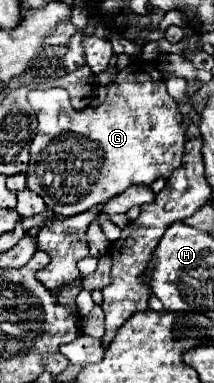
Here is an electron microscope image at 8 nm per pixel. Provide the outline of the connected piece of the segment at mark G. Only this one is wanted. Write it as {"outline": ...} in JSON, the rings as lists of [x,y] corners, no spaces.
{"outline":[[[143,73],[133,81],[115,79],[109,85],[107,99],[101,105],[87,107],[83,111],[75,111],[71,107],[69,95],[61,87],[29,91],[29,103],[39,119],[39,127],[31,143],[33,147],[27,167],[27,187],[37,191],[45,199],[45,205],[61,217],[73,217],[89,211],[95,205],[103,205],[131,185],[151,185],[159,177],[167,179],[181,165],[185,151],[181,113],[177,111],[177,103],[173,103],[161,79],[153,79]]]}

